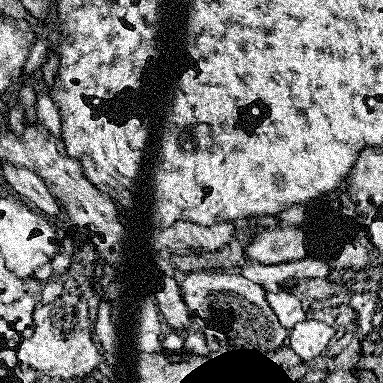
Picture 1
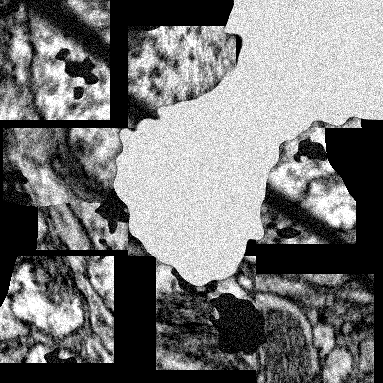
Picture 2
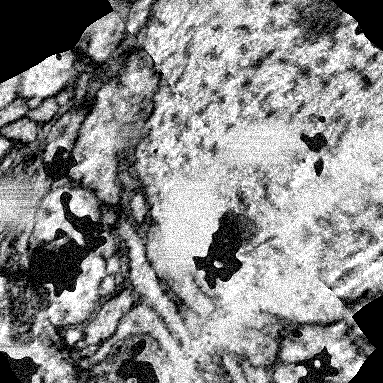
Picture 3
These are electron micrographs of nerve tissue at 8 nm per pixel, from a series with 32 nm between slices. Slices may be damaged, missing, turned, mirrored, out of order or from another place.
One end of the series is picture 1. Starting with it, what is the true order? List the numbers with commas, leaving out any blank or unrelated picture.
1, 3, 2

